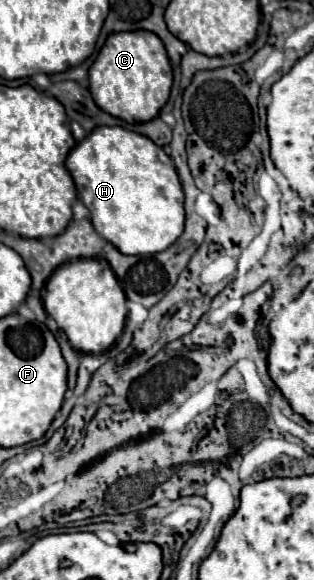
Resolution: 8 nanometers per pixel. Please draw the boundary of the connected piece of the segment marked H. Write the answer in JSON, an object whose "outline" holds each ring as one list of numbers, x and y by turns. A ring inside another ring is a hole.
{"outline":[[97,126,71,150,65,166,75,180,81,202,89,210,93,228,123,254,155,254,181,236,185,222,181,182,173,160,151,138,121,126]]}

